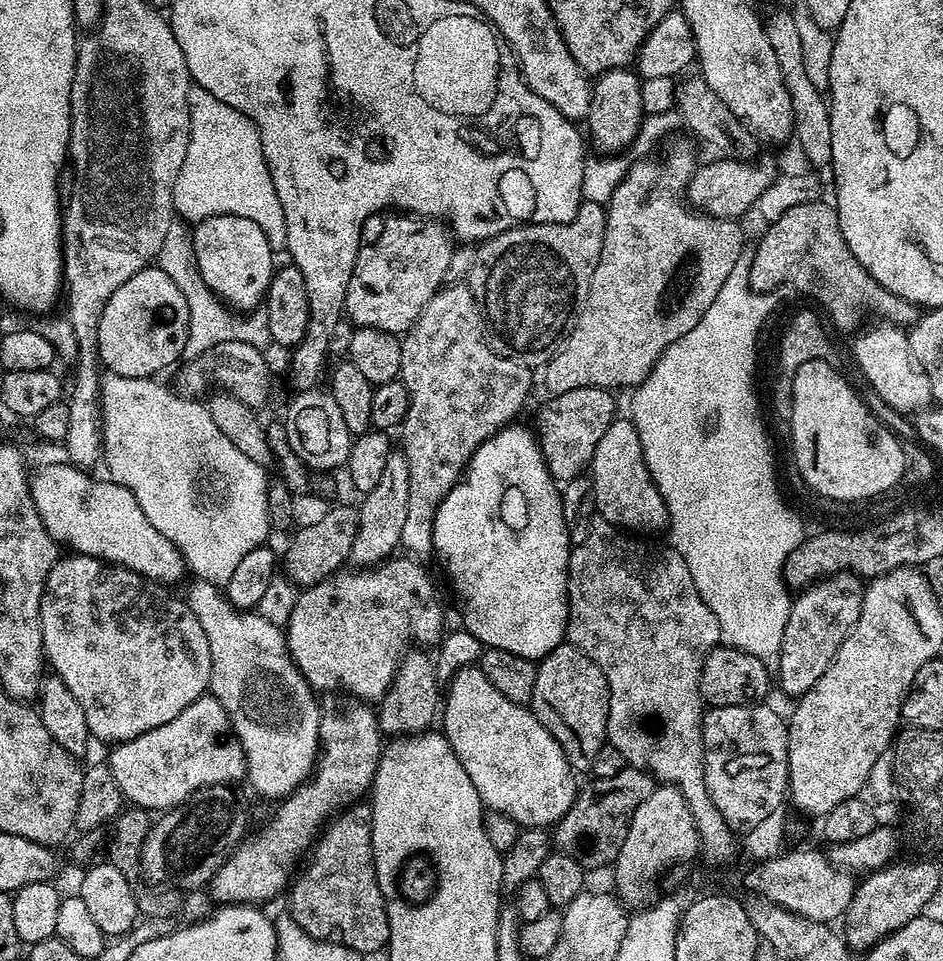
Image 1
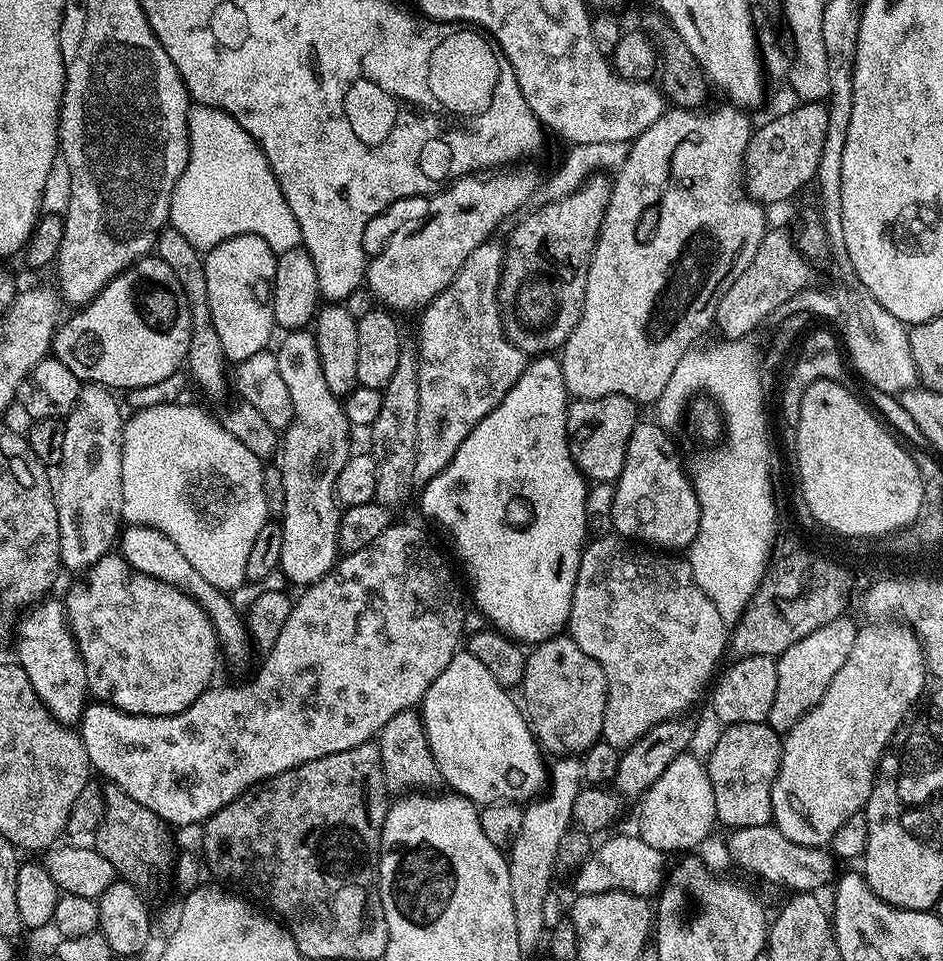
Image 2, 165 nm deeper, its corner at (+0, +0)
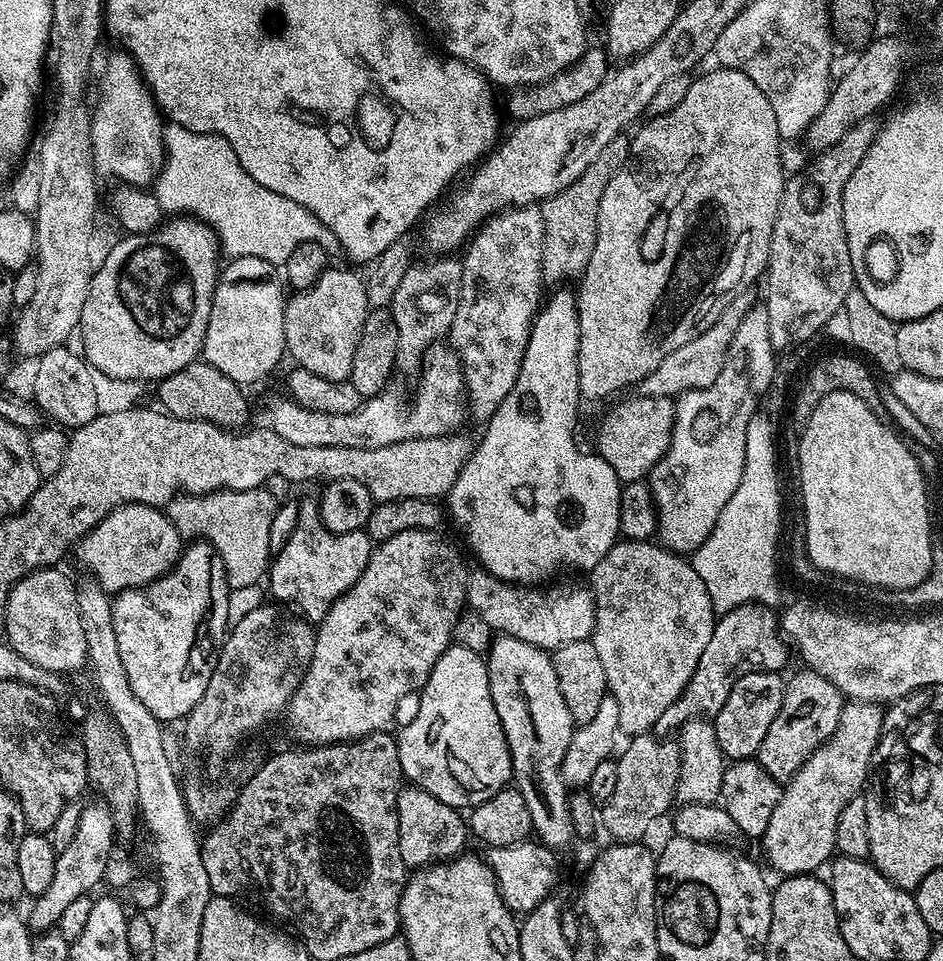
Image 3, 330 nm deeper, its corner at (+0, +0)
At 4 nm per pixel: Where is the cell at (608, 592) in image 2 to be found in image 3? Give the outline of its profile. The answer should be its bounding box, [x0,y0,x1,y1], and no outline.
[590,539,718,738]

